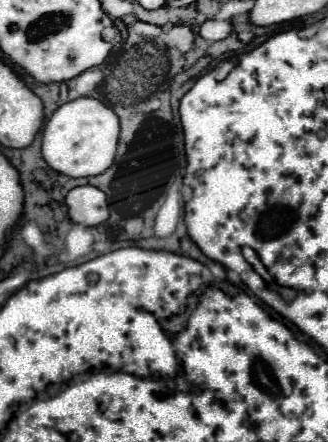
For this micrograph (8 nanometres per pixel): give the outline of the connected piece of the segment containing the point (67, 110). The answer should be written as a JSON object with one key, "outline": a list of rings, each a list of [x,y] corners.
{"outline":[[[79,97],[63,103],[43,129],[43,159],[51,169],[69,177],[91,177],[113,165],[119,143],[117,113],[93,97]]]}

